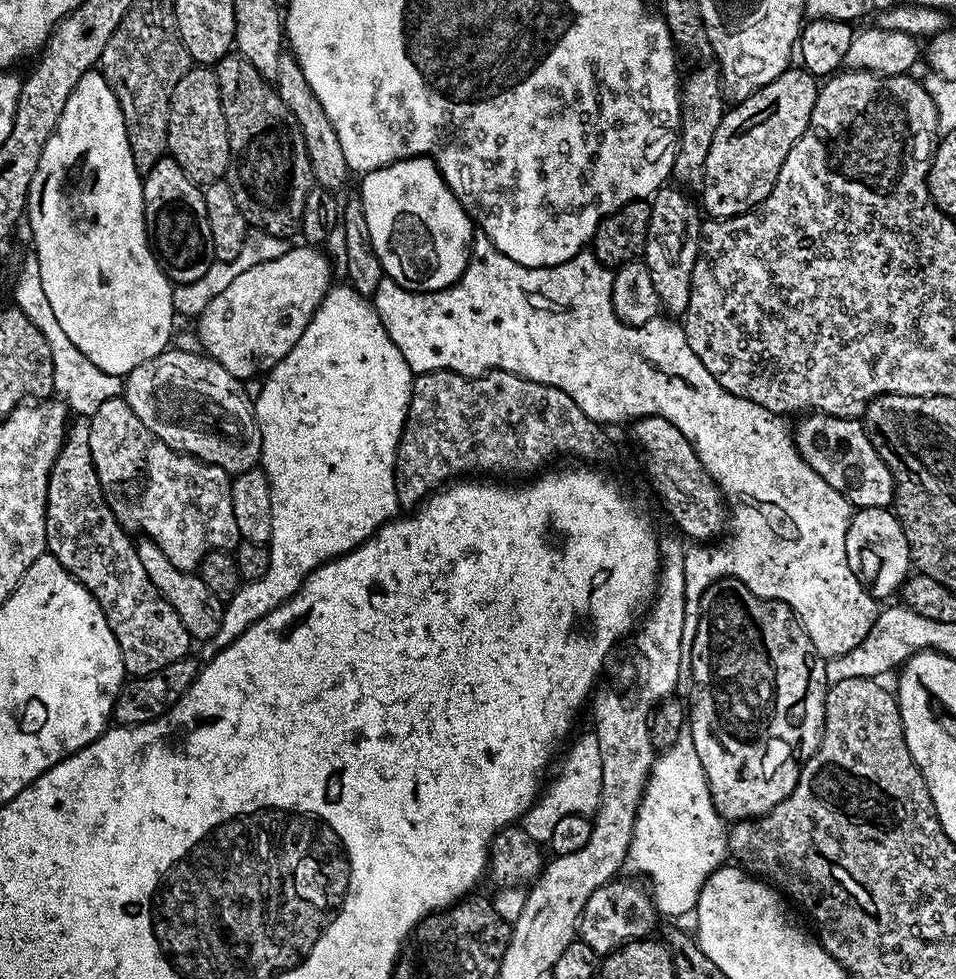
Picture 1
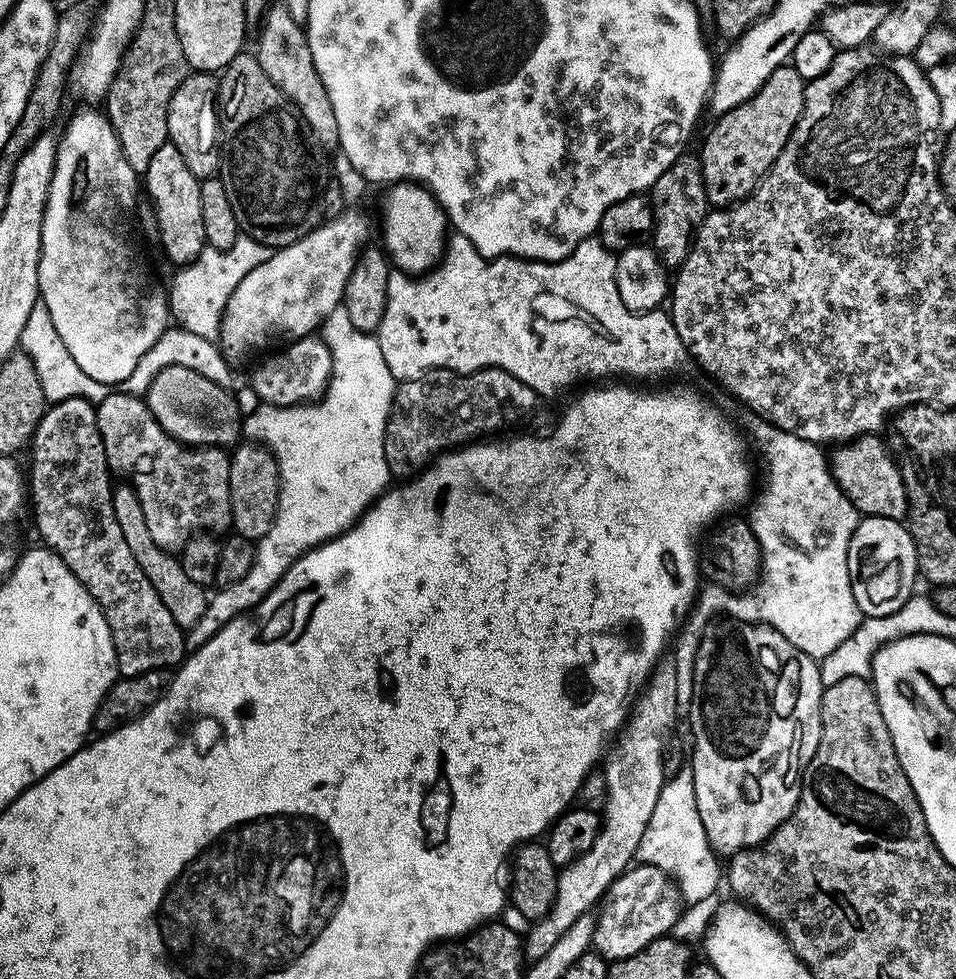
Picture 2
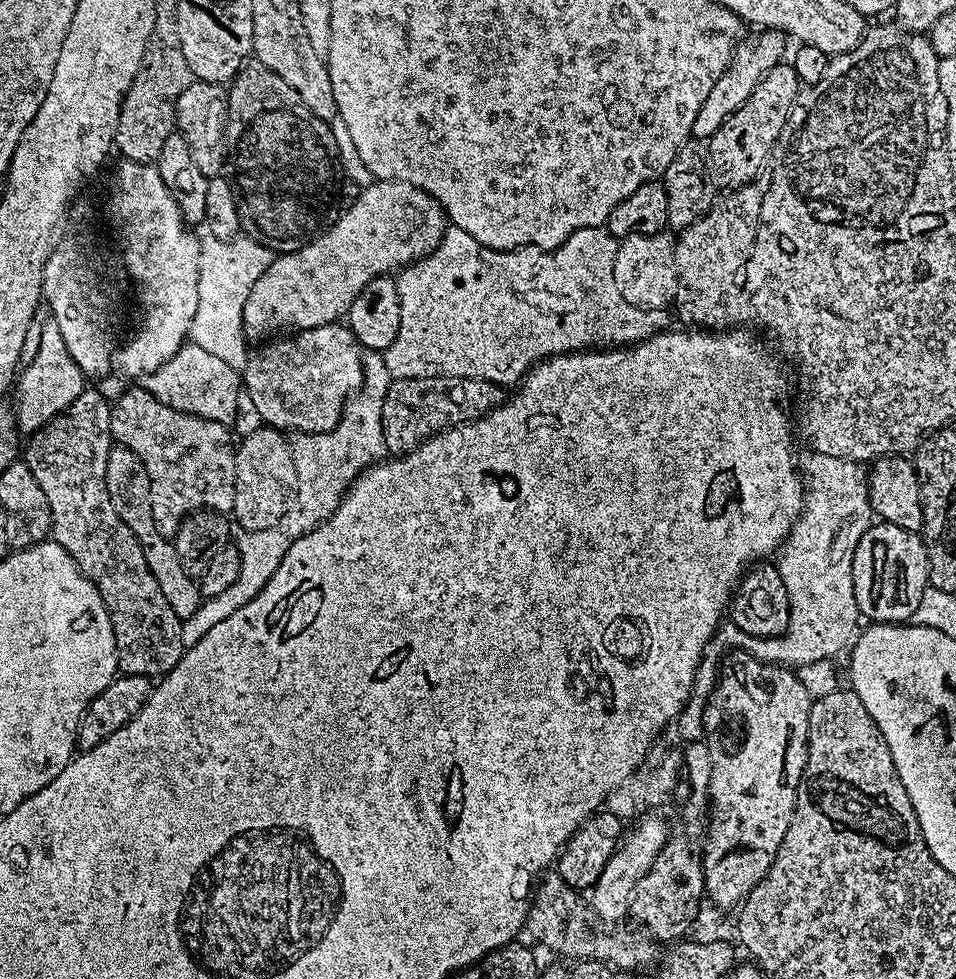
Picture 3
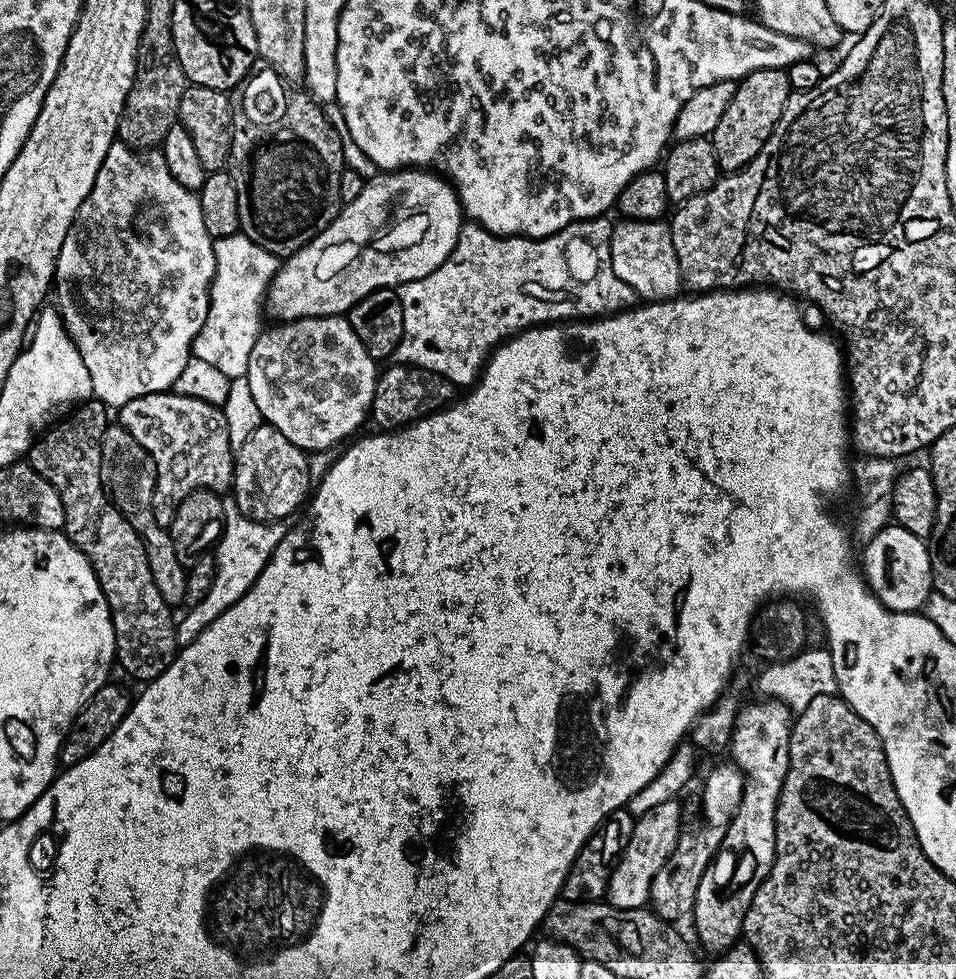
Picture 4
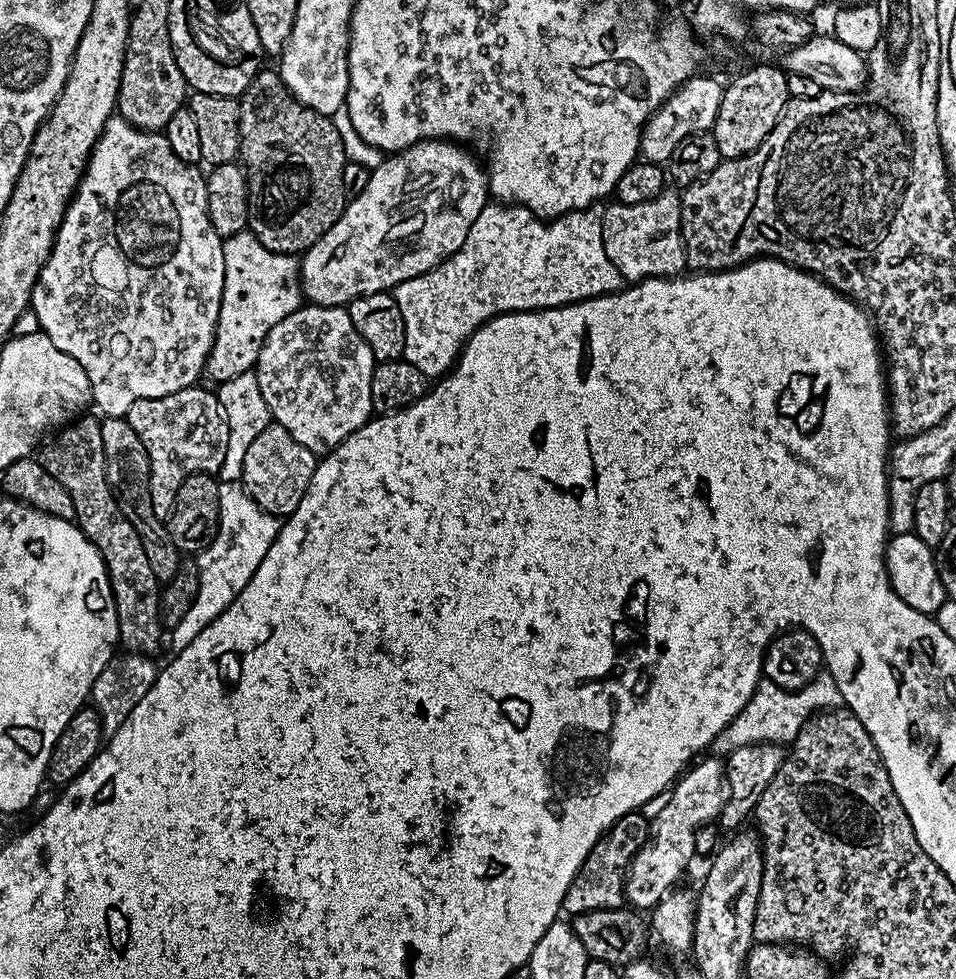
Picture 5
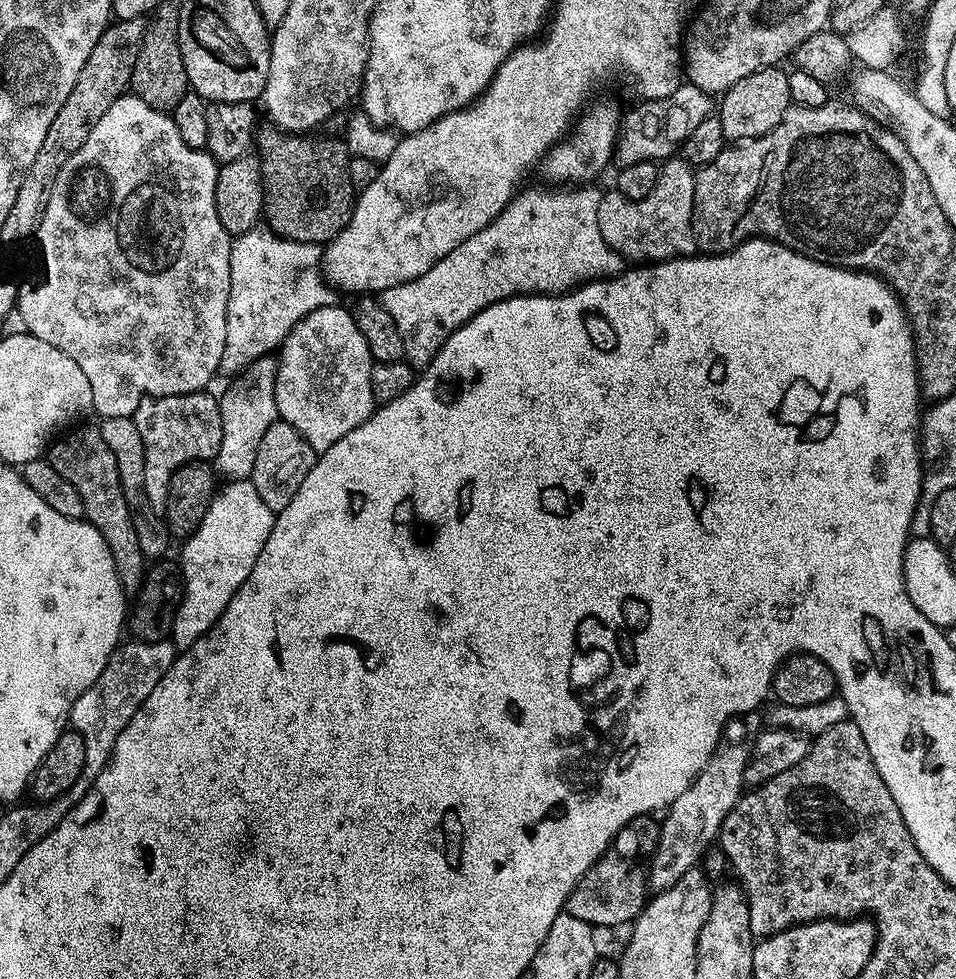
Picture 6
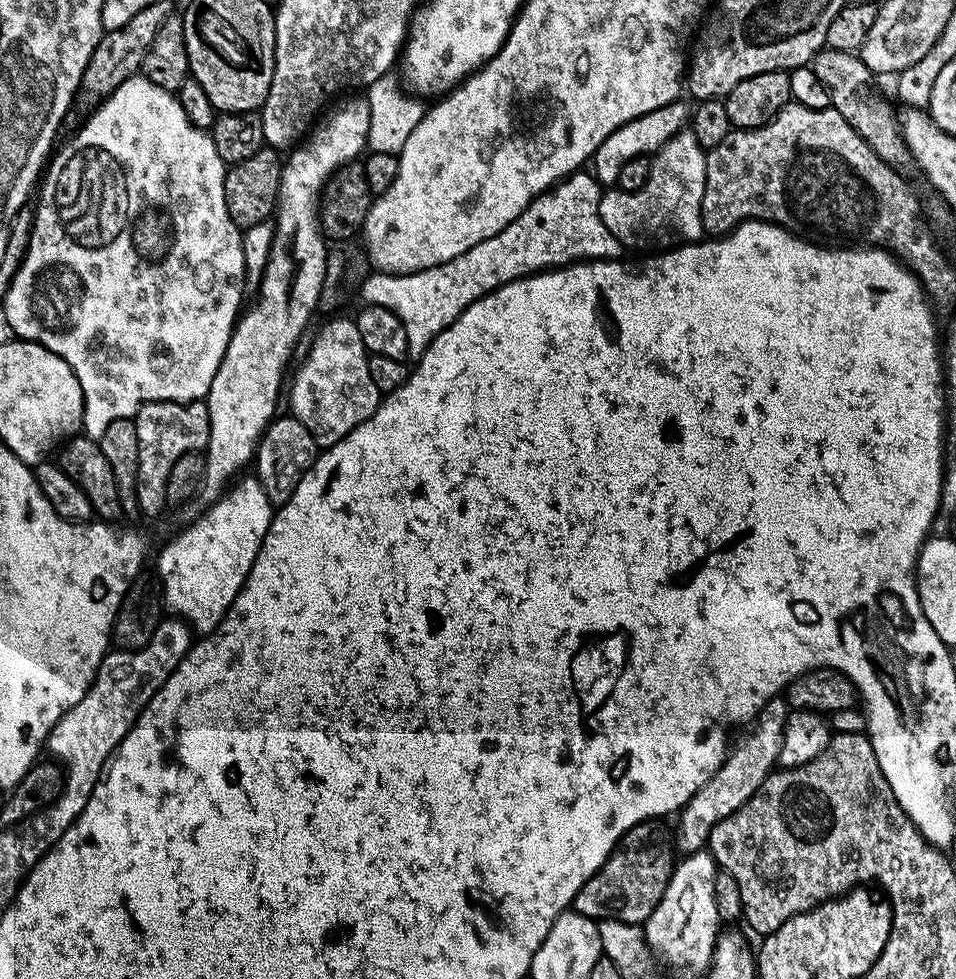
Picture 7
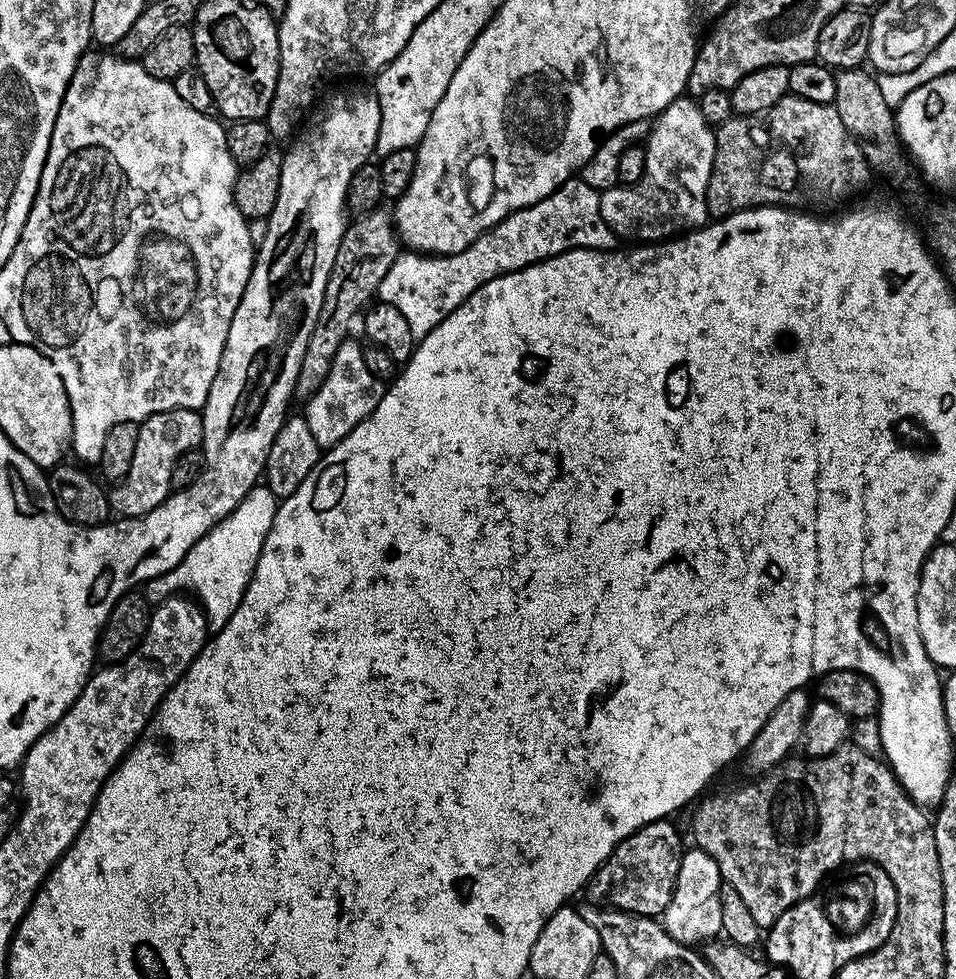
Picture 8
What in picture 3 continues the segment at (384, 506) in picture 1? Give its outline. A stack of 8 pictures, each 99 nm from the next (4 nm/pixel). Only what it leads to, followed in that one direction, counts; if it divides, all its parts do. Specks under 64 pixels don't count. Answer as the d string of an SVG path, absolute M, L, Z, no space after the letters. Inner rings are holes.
M365 351L364 382L360 391L355 393L344 406L339 422L329 432L301 432L291 437L290 443L294 454L294 470L296 471L296 491L286 514L270 530L257 532L241 531L240 540L235 541L240 551L242 566L238 570L238 578L223 593L214 598L204 600L194 614L182 623L182 642L191 646L211 630L230 618L234 610L242 610L250 598L254 598L270 582L274 570L286 558L286 550L292 543L306 533L314 531L319 524L324 524L336 512L344 495L358 477L367 468L371 468L385 455L384 435L382 434L382 402L388 393L390 377L384 365L383 355L379 352Z

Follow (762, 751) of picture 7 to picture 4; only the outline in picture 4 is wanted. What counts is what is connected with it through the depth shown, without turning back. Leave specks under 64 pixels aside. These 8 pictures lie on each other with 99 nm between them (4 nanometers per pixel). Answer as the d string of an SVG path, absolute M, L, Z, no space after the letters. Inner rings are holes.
M674 799L659 803L654 809L636 817L634 834L630 834L630 842L626 842L626 850L620 855L619 862L612 867L612 877L608 883L608 895L606 897L607 903L613 904L616 908L642 908L651 901L654 878L658 874L658 870L662 870L662 866L666 866L670 854L680 840L682 831L681 807L681 801Z

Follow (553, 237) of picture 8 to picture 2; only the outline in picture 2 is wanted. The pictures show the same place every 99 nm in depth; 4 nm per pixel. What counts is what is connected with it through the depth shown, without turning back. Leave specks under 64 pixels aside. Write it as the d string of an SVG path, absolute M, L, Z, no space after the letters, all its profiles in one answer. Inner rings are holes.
M456 234L447 241L444 255L439 264L431 272L422 276L410 276L406 272L393 270L388 283L386 298L386 314L382 314L382 322L374 333L378 346L382 346L382 358L386 358L386 366L390 366L390 374L396 381L413 380L432 368L445 368L451 372L479 372L482 368L501 368L514 378L526 382L538 394L552 392L555 388L564 388L567 384L576 384L587 376L608 376L604 378L631 378L636 382L648 382L651 376L660 376L663 372L676 372L686 361L686 353L682 338L678 338L678 330L674 330L674 322L667 311L631 312L622 306L622 298L618 298L618 282L616 281L616 256L606 248L599 238L589 238L574 249L565 260L545 262L543 260L521 260L519 258L486 258L478 254L478 250L464 236Z

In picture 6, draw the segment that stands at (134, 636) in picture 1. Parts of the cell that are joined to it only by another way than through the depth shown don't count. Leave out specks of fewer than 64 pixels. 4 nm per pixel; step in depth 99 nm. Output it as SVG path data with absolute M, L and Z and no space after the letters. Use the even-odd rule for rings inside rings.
M99 427L75 428L65 431L49 447L47 462L54 466L54 470L58 470L58 474L62 474L62 478L66 478L66 482L70 482L70 486L74 486L74 490L78 490L78 498L82 498L84 507L83 519L93 524L102 534L106 546L110 546L120 587L125 593L135 594L144 580L146 561L142 546L138 546L138 534L134 534L132 515L122 494L116 459L114 454L110 454L110 446L102 442Z

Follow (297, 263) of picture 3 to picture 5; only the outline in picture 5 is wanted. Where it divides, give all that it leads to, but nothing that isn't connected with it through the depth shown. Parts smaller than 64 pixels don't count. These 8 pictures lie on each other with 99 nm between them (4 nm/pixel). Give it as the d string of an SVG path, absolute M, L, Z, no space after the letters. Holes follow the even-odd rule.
M423 140L421 144L403 148L401 152L385 155L384 161L369 171L364 189L345 203L344 213L337 218L334 226L330 226L330 230L326 230L326 234L322 234L322 238L318 238L318 242L314 242L314 246L310 246L308 251L303 253L300 260L300 287L303 299L327 308L347 306L360 296L369 296L375 292L395 289L396 285L415 276L426 274L431 268L437 268L442 261L453 256L462 246L462 242L466 242L466 234L470 234L470 226L474 226L474 218L478 218L478 214L482 214L484 205L490 200L487 171L482 167L481 161L479 164L467 150L469 151L467 147L451 140Z

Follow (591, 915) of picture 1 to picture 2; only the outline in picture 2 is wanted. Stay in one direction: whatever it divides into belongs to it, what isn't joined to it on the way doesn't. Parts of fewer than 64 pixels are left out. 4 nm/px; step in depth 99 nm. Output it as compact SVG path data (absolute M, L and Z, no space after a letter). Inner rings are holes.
M633 863L608 887L598 908L592 948L605 960L630 958L650 942L673 931L682 909L682 897L675 880L653 864Z

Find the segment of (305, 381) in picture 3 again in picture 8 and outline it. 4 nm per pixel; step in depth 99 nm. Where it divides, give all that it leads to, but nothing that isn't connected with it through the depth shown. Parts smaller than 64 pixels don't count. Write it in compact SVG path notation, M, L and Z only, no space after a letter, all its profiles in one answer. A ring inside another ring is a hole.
M349 338L338 346L338 354L334 354L334 362L330 366L330 374L326 374L326 382L318 386L318 390L306 401L306 419L310 426L310 434L319 442L321 449L327 450L346 438L367 416L378 406L384 397L385 385L370 370L366 370L364 348L355 338Z

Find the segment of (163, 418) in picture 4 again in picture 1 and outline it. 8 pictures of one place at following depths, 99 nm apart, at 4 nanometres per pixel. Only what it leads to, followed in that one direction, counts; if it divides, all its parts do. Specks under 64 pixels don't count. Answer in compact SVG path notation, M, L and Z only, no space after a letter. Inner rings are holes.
M122 398L102 403L98 412L90 418L90 454L94 470L98 470L98 482L102 486L104 500L110 506L114 518L121 528L136 534L141 528L143 535L153 540L178 566L178 570L196 572L202 558L211 552L227 552L241 544L238 521L234 519L234 502L232 501L233 477L226 470L213 464L204 464L193 456L175 452L166 442L162 442L130 410Z

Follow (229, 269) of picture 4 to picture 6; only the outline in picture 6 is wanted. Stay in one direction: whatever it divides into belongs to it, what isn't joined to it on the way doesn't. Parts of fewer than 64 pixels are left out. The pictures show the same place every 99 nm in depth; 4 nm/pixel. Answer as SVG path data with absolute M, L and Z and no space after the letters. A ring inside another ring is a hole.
M267 226L251 228L246 234L235 237L230 250L230 298L226 306L226 346L222 346L222 358L220 359L219 371L240 372L251 366L260 356L275 353L283 345L284 341L292 332L292 327L300 320L304 320L310 313L319 308L327 308L337 303L338 292L335 287L329 285L327 279L322 275L322 248L318 244L303 244L297 240L287 240L278 234L274 234Z

